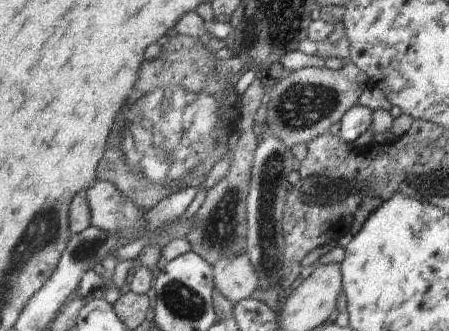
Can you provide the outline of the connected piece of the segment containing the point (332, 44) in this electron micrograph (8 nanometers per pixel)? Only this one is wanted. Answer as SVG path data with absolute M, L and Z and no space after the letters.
M340 21L326 40L312 42L306 38L298 44L297 50L310 56L318 56L318 58L327 59L334 56L334 58L342 58L347 61L349 48L350 41L347 40L343 22Z

